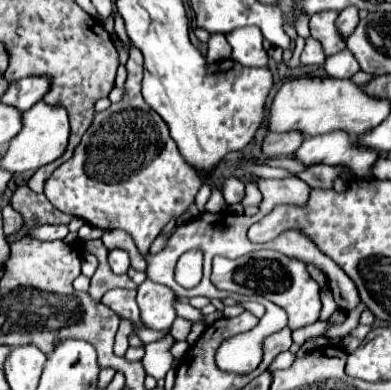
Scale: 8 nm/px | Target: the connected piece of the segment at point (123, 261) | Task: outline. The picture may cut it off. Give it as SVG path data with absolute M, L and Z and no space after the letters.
M123 249L109 251L109 265L111 265L113 273L117 273L117 275L127 273L127 269L129 269L129 253L123 251Z

